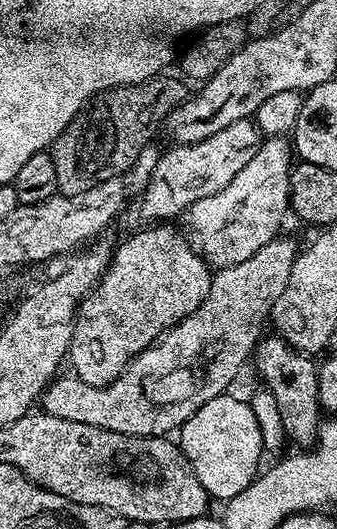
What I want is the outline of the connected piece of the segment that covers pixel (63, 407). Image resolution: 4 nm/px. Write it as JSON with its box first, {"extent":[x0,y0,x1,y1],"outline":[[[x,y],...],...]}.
{"extent":[42,235,297,437],"outline":[[[284,235],[273,237],[266,247],[254,251],[250,259],[234,263],[212,274],[210,291],[206,299],[186,319],[182,319],[173,329],[167,329],[149,349],[144,349],[108,385],[88,385],[75,375],[57,376],[42,394],[43,412],[58,419],[70,419],[70,423],[86,423],[95,429],[105,429],[121,433],[127,437],[162,437],[172,435],[186,423],[204,403],[223,394],[228,384],[240,373],[244,364],[249,364],[255,354],[256,344],[265,332],[264,324],[269,324],[274,303],[290,279],[290,267],[294,267],[297,246],[292,246]]]}

